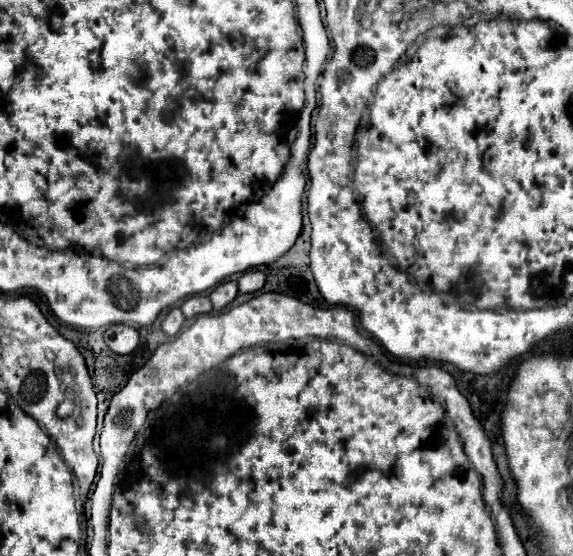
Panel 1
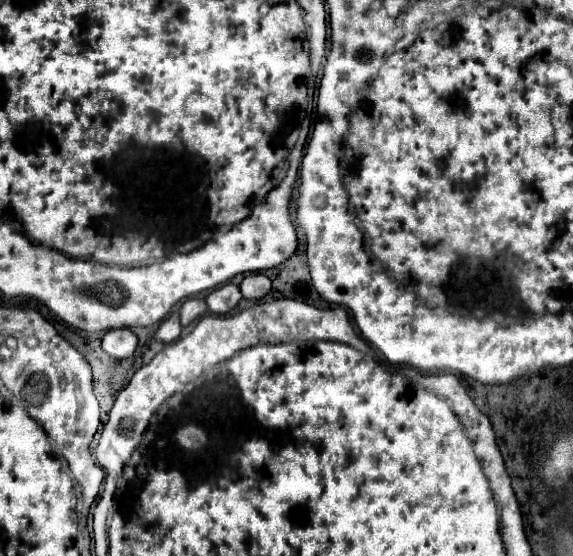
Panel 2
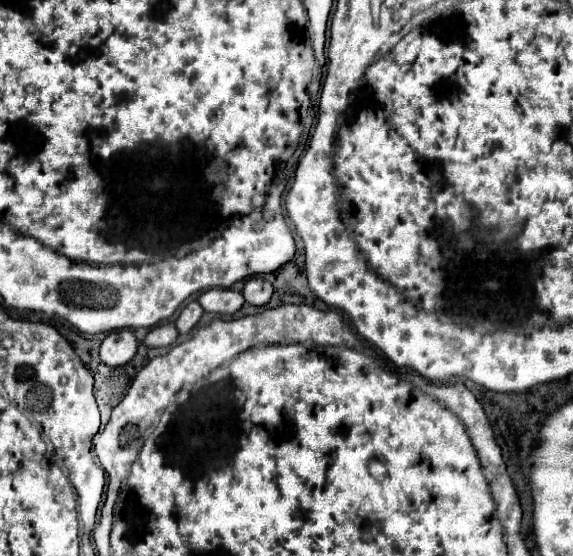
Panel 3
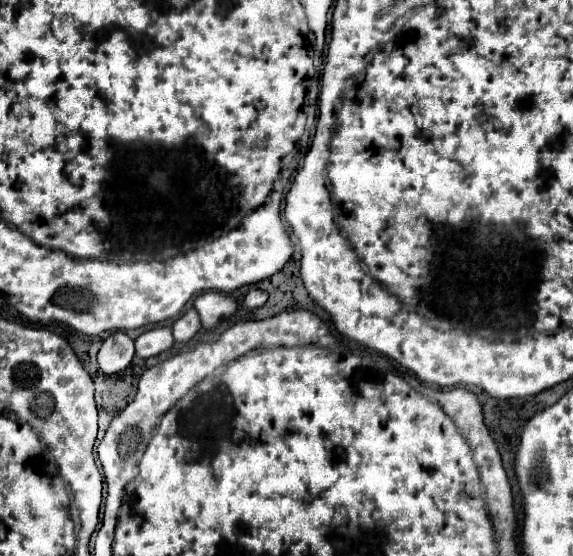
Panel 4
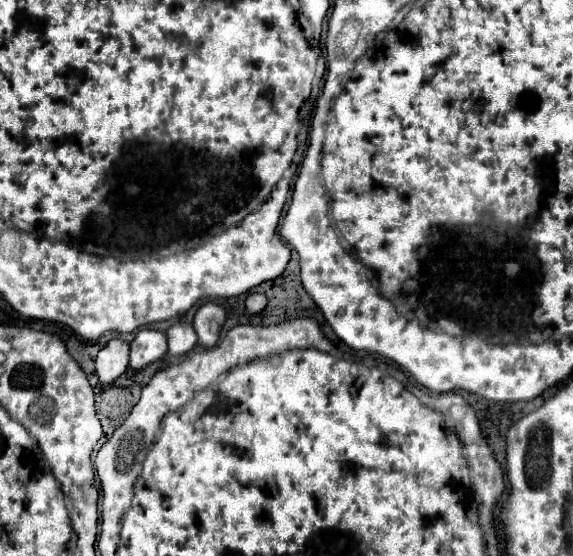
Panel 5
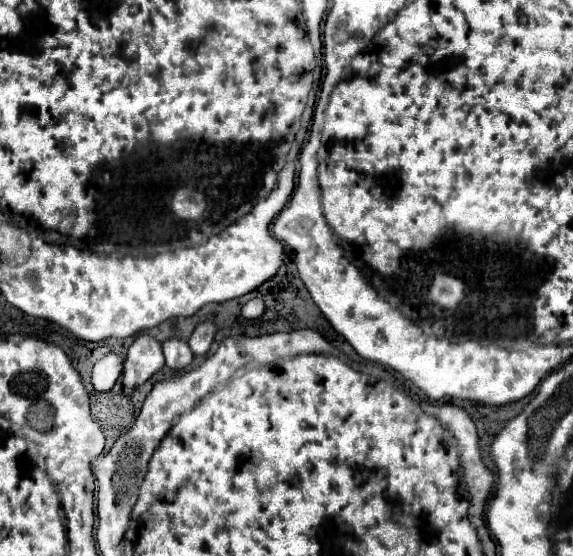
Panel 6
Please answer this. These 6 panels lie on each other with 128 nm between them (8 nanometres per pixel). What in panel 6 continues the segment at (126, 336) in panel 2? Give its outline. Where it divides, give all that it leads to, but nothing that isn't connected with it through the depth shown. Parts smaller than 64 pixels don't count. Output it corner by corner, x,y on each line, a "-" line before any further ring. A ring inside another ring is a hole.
110,352
102,360
98,360
92,368
92,380
90,380
94,390
98,390
98,392
112,390
114,382
118,380
118,376
122,372
122,362
124,360
114,352

